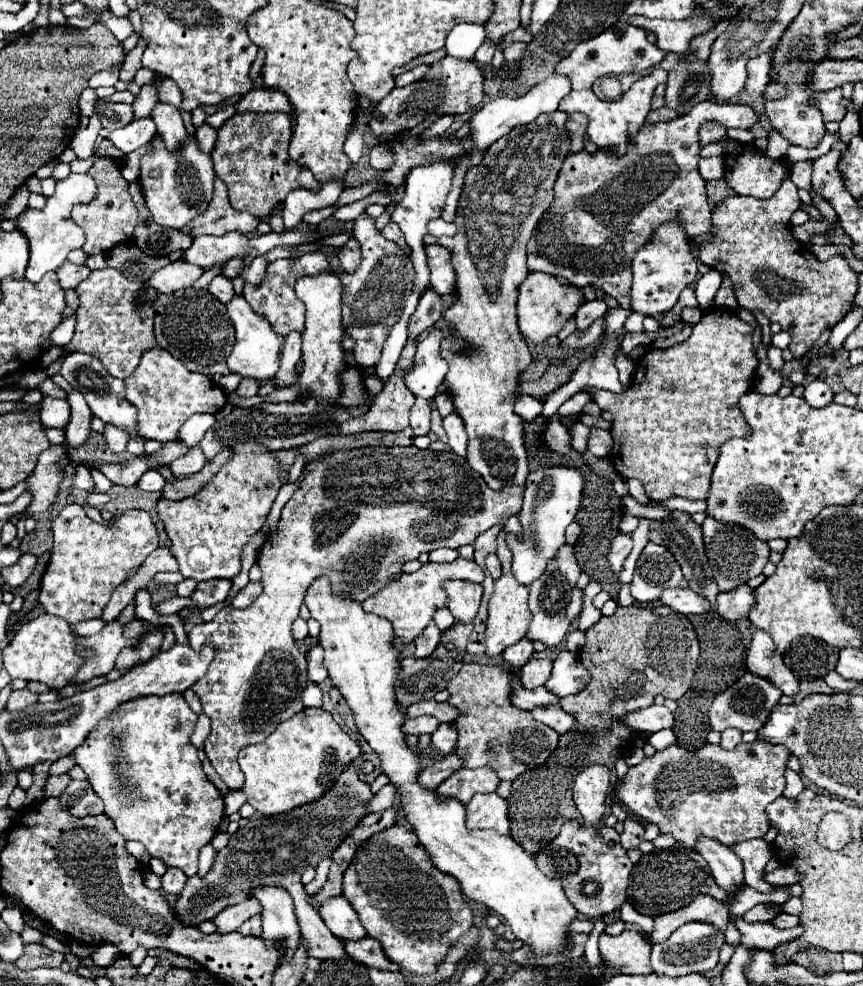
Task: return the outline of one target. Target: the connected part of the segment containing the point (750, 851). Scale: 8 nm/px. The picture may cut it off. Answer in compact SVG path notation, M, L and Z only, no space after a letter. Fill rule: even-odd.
M751 839L737 843L736 847L732 847L732 849L740 855L748 885L762 893L770 891L772 885L768 885L764 881L764 867L766 867L768 859L774 855L772 845L766 843L764 839Z

